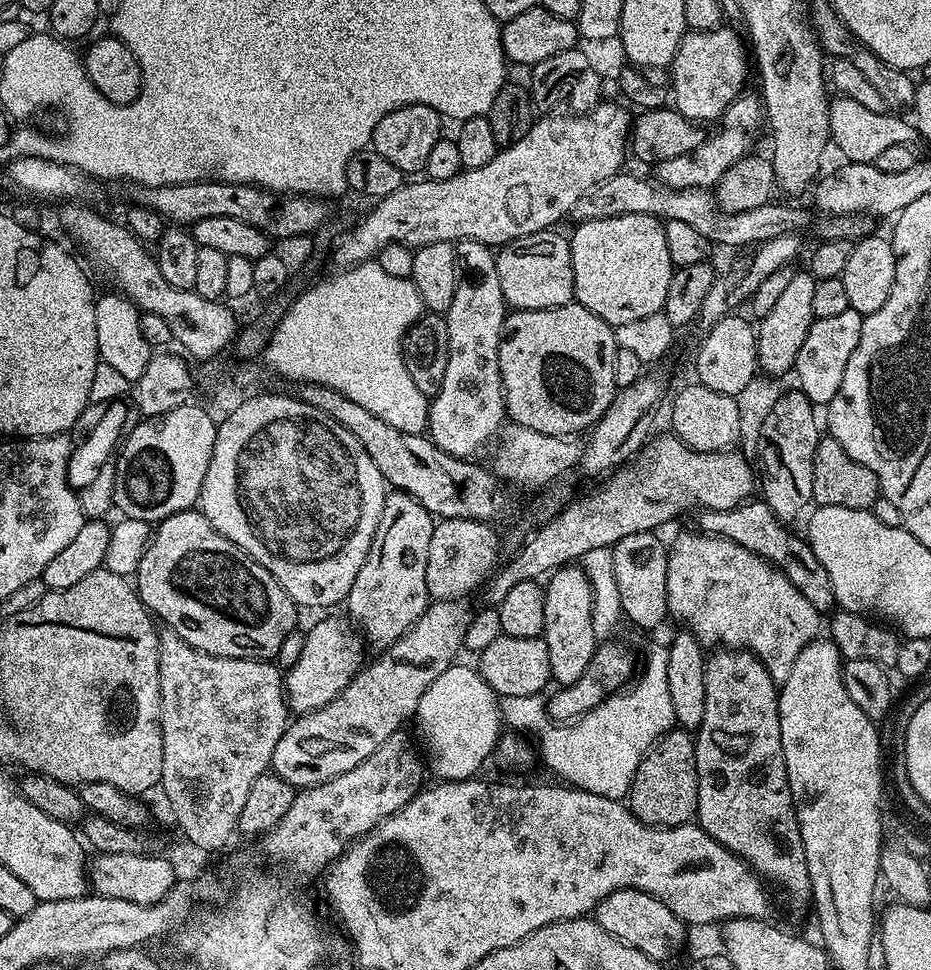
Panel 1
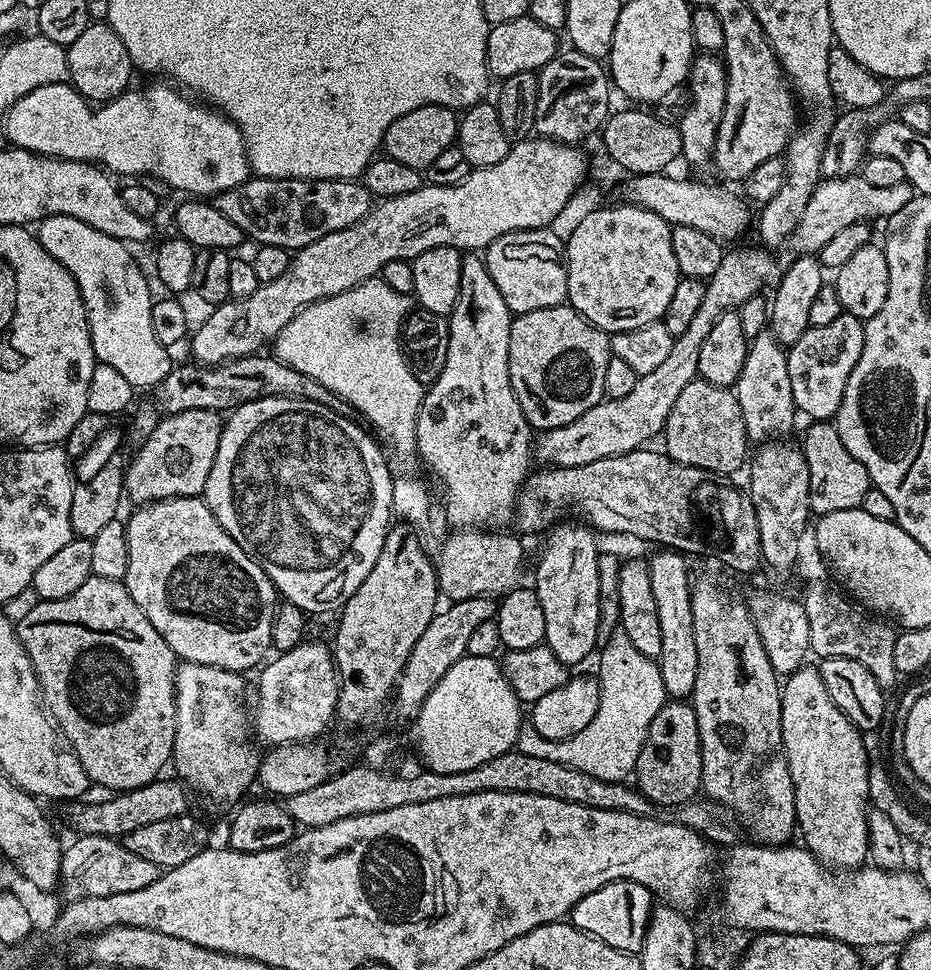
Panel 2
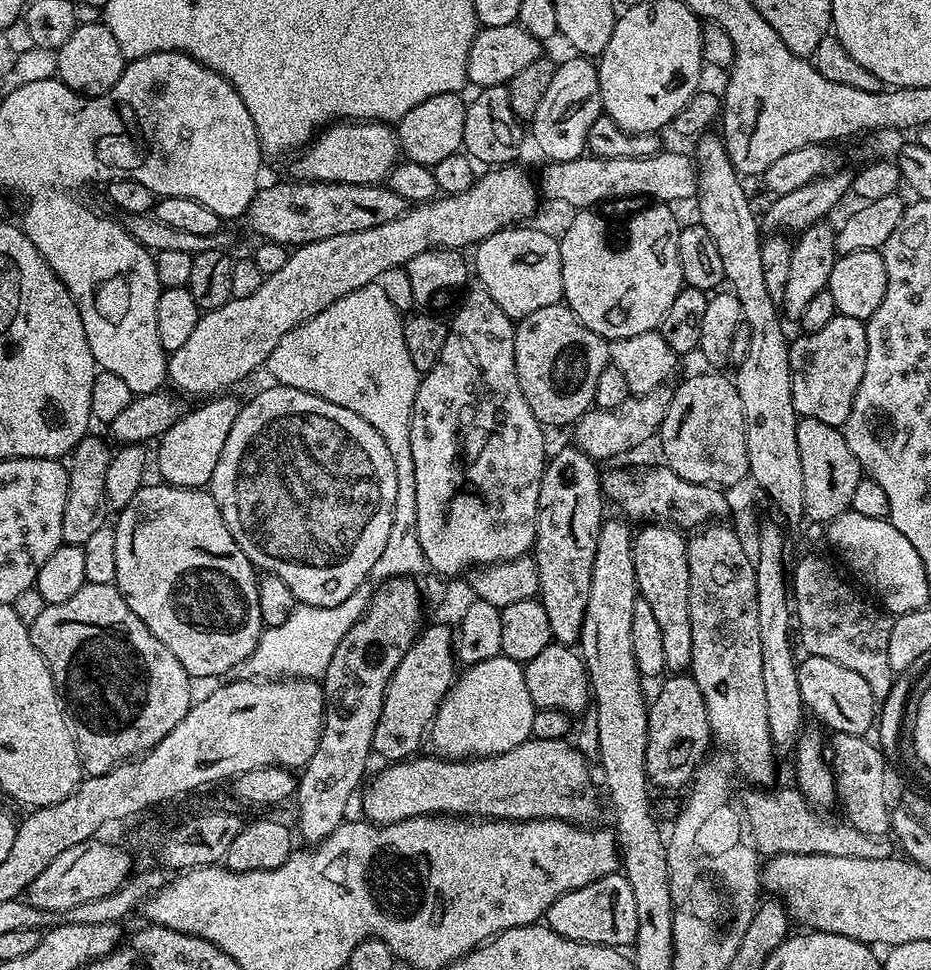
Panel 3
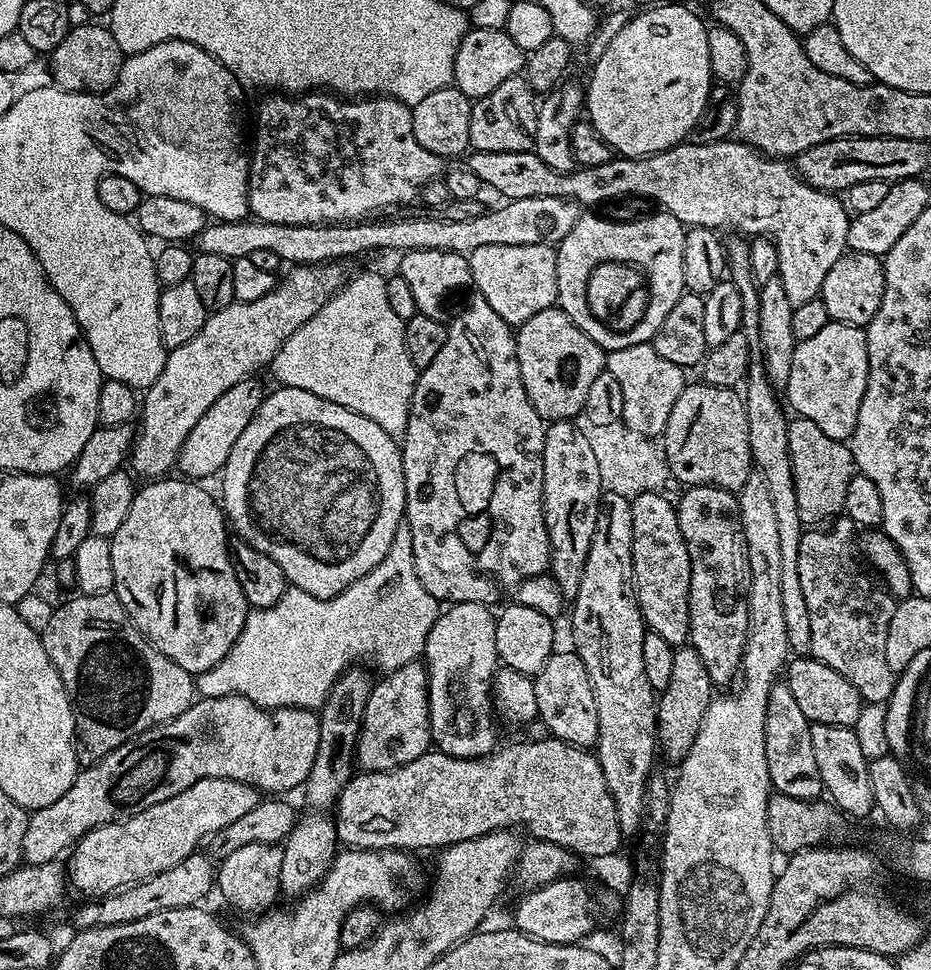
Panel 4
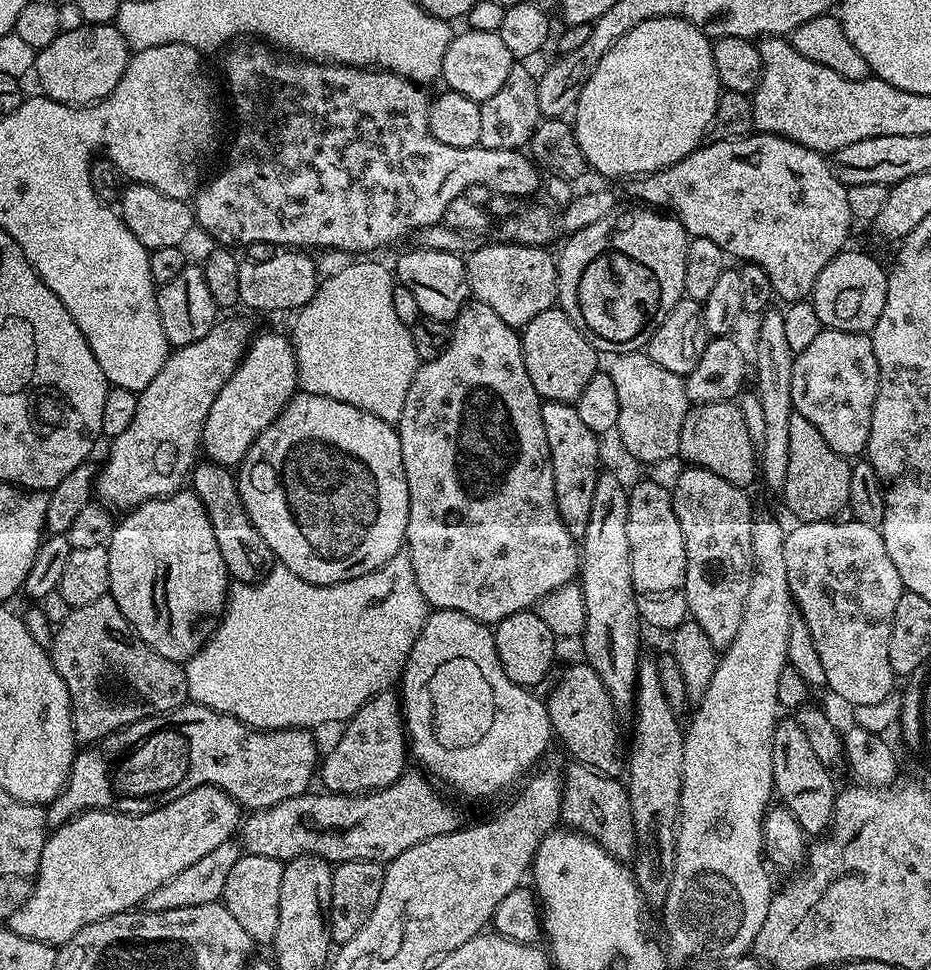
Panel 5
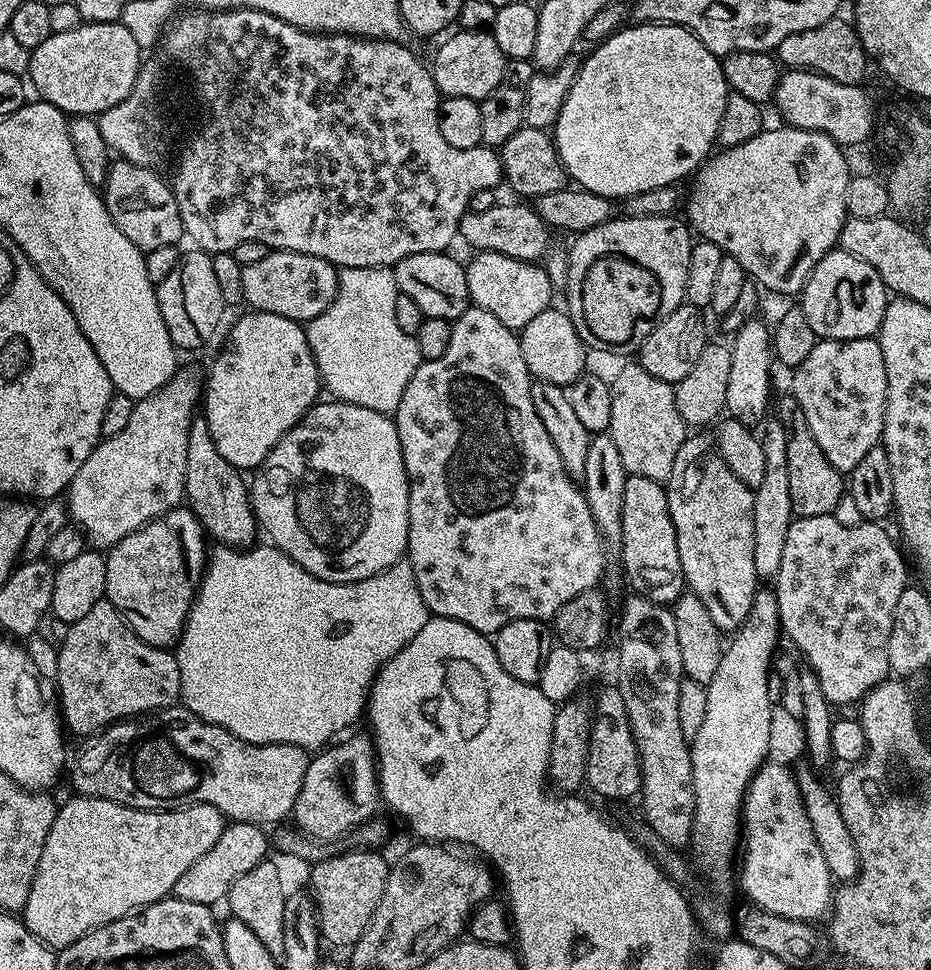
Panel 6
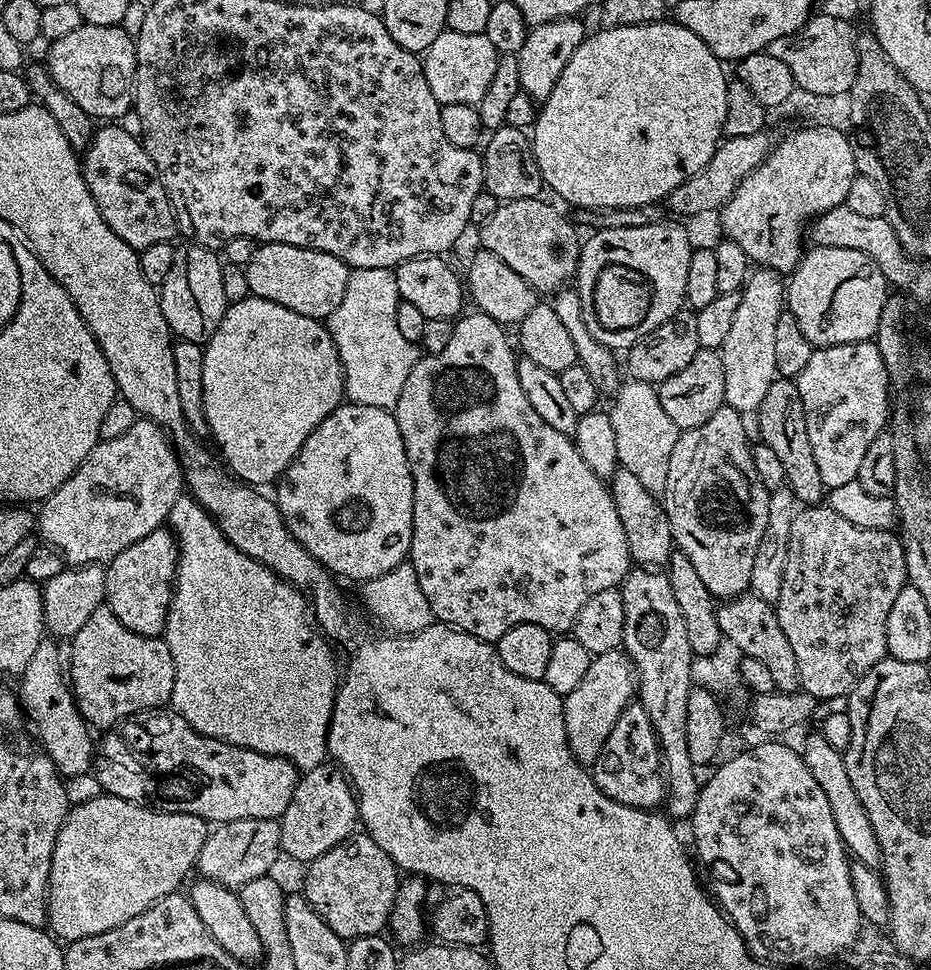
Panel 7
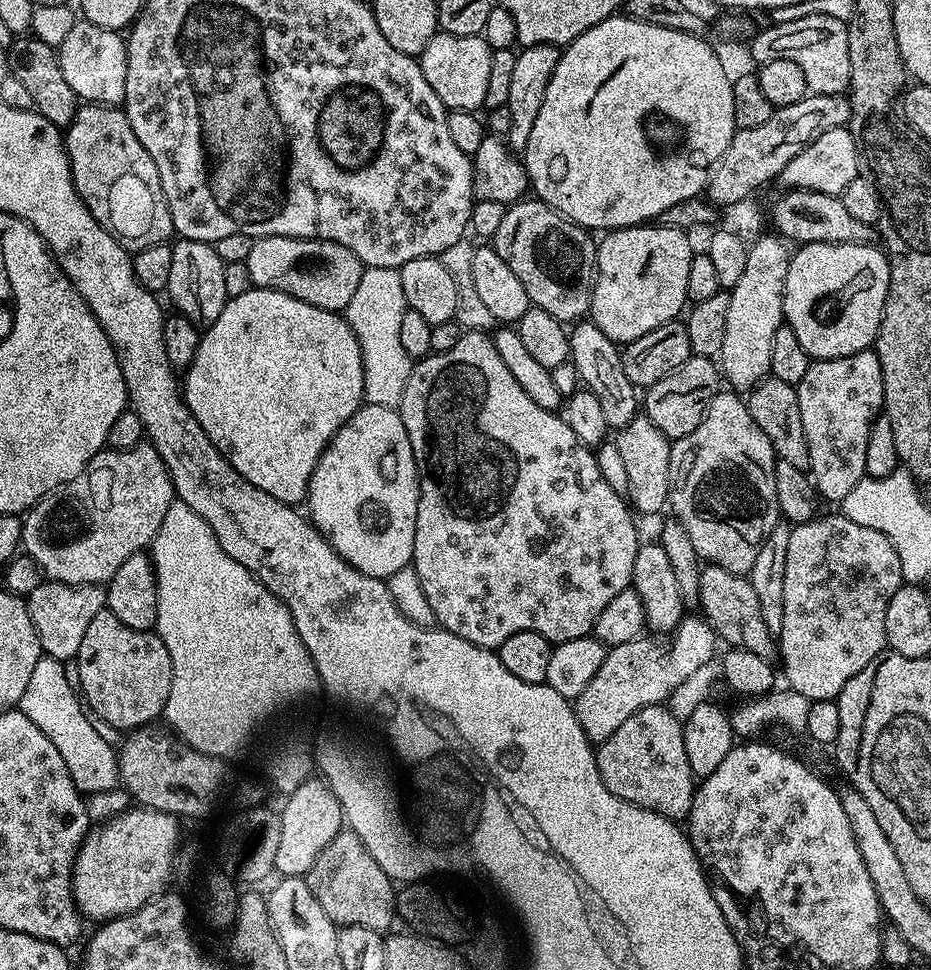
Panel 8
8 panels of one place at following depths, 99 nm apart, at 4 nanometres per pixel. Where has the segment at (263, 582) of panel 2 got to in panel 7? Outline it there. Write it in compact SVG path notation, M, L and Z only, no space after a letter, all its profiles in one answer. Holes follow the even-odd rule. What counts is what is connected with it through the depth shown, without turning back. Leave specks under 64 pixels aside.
M167 527L155 528L146 538L126 546L122 554L109 560L106 574L106 607L114 610L118 622L143 636L160 636L166 626L168 606L176 579L176 537Z

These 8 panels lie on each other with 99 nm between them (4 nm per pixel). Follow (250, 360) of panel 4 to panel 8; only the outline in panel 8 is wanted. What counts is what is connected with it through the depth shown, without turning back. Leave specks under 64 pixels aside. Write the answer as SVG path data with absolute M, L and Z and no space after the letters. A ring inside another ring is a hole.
M141 442L130 450L118 450L117 448L105 450L99 452L89 462L82 470L82 474L78 474L78 478L74 478L71 482L65 484L62 490L49 492L35 506L28 509L22 520L20 543L26 555L36 563L37 568L48 580L56 580L59 584L98 584L104 586L114 578L118 566L122 566L122 562L126 562L126 558L130 558L135 552L144 552L151 545L152 540L158 534L158 526L162 526L162 518L166 515L166 510L170 510L173 499L172 479L158 454L158 450L154 450L152 444Z

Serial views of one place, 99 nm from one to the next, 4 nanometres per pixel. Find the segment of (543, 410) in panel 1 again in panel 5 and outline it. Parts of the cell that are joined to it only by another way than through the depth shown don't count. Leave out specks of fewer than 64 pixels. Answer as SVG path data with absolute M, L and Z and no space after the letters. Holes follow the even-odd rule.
M558 306L542 310L538 318L530 318L530 322L522 329L522 343L526 374L530 374L530 382L534 382L534 390L541 401L576 401L582 390L586 390L586 382L590 382L590 378L598 371L596 349Z

